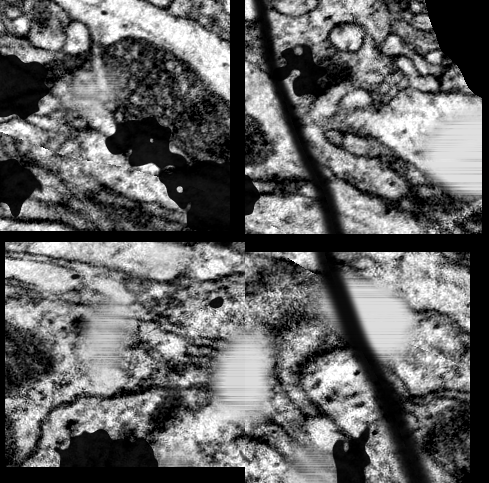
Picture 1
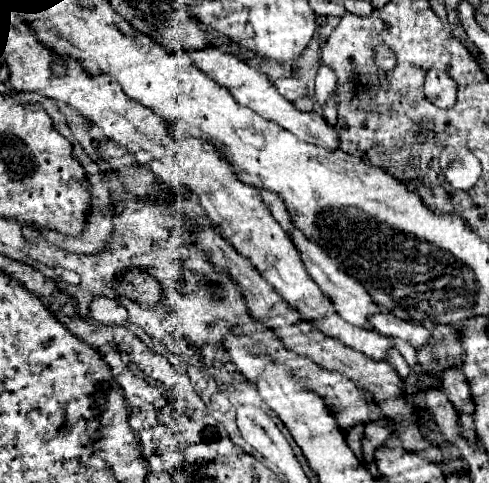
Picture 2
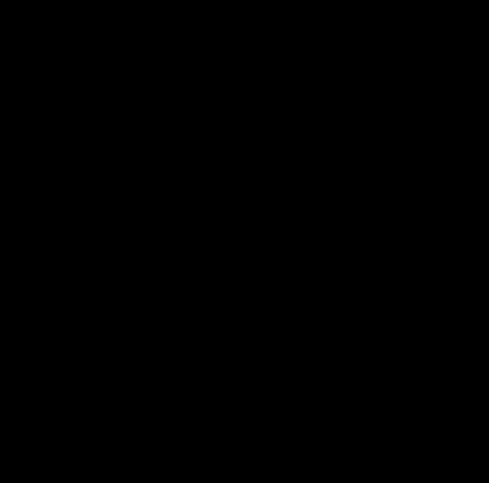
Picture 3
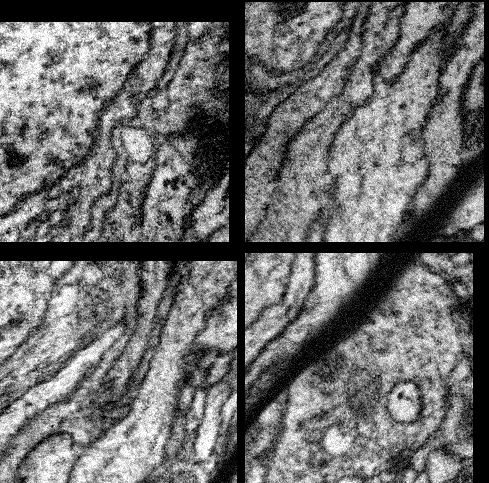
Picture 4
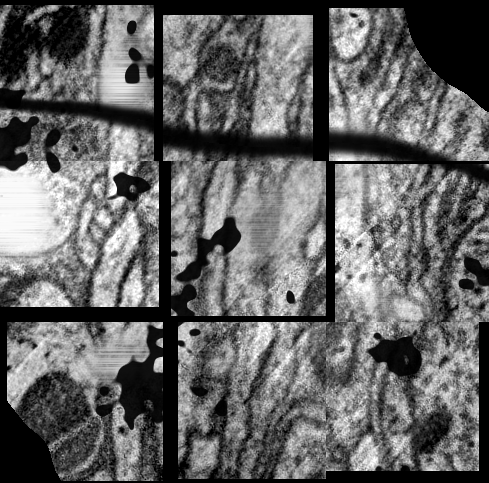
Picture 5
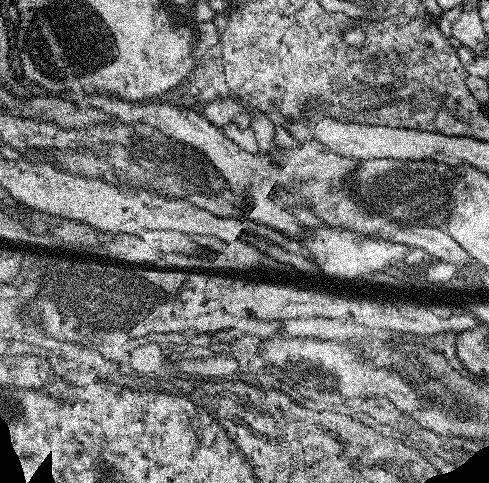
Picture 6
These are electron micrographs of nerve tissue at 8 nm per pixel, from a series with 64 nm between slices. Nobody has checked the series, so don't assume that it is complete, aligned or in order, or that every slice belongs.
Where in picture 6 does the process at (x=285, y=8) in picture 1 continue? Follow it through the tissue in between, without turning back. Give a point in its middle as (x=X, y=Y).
(x=356, y=37)

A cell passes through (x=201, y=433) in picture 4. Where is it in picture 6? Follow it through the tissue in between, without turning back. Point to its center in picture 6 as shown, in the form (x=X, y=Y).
(x=343, y=258)

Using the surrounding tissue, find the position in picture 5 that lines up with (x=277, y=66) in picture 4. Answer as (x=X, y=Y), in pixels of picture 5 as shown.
(x=308, y=410)

